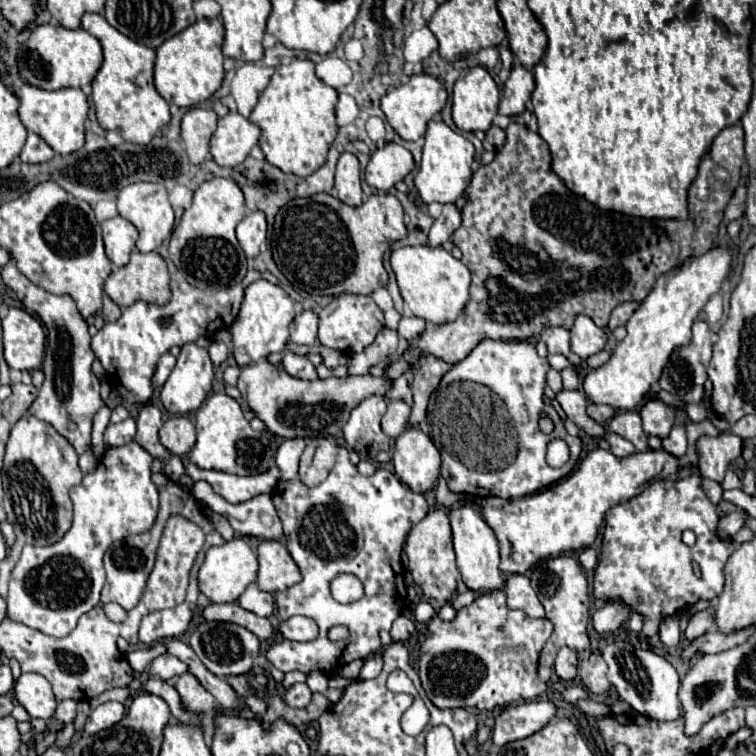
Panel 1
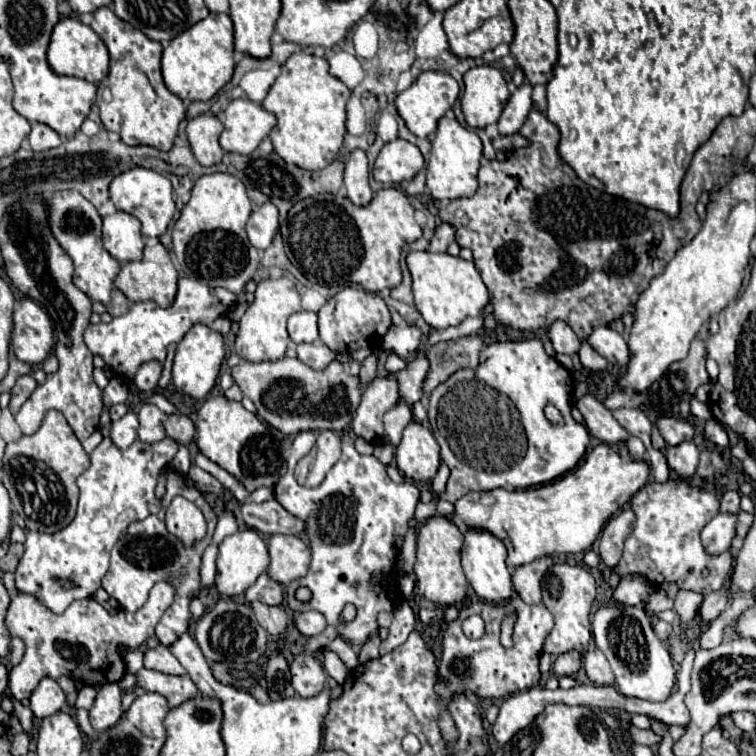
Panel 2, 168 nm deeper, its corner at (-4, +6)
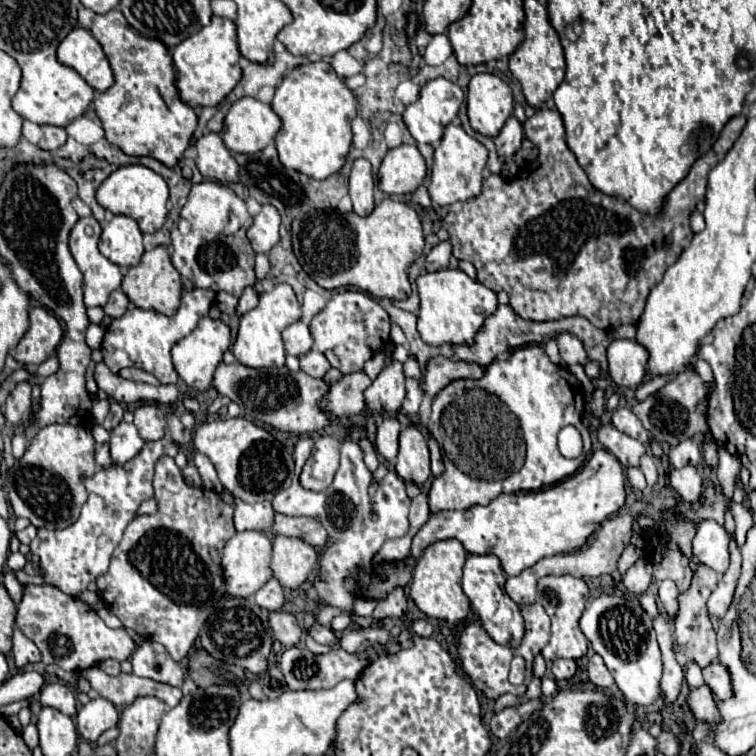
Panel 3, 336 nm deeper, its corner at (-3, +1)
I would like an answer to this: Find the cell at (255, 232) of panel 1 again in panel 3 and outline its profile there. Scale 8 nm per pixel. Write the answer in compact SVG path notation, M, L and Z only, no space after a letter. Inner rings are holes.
M264 205L248 229L248 239L256 253L268 253L278 243L280 213L272 205Z

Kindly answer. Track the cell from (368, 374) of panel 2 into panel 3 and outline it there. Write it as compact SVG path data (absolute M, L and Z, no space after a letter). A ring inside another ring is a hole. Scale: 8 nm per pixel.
M364 371L344 375L342 381L330 385L328 395L322 399L324 411L332 417L350 417L364 409L364 389L370 385L370 377Z

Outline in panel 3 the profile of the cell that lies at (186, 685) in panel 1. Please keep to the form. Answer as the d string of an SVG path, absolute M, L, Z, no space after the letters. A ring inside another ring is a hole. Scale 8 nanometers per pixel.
M100 667L86 669L82 677L92 685L92 689L96 689L104 699L112 701L116 707L126 707L134 699L144 697L144 695L158 697L168 707L178 705L178 701L182 699L182 691L178 687L150 681L144 677L136 677L136 675L126 675L126 673L110 677Z

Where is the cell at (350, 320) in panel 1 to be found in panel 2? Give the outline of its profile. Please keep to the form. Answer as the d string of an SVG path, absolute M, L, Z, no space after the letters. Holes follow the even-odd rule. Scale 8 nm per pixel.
M351 284L339 294L329 298L317 312L319 316L319 338L333 352L355 352L359 348L377 346L391 326L391 314L379 294L367 292L361 286Z

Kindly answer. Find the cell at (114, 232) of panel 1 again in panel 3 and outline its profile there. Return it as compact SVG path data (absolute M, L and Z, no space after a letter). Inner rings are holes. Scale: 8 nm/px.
M114 215L114 219L102 231L98 249L106 259L120 267L138 265L144 253L138 223L132 217Z

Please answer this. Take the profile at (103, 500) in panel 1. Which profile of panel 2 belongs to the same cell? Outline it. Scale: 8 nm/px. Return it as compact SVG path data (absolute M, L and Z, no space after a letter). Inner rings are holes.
M103 438L91 452L89 468L77 478L81 498L75 520L55 534L27 532L25 554L15 570L17 590L39 596L53 612L63 612L73 600L93 596L109 570L109 552L121 532L131 522L159 512L161 502L155 498L155 486L177 448L173 438L163 438L155 444L135 440L127 450L119 450L111 438Z

